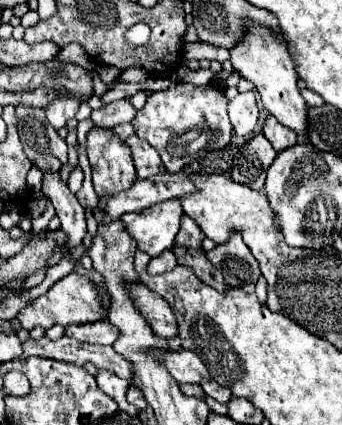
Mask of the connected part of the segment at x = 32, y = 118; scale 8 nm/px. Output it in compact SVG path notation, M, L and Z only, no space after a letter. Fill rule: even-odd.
M16 108L18 134L28 160L46 172L60 170L68 162L68 146L64 138L48 124L42 108Z

